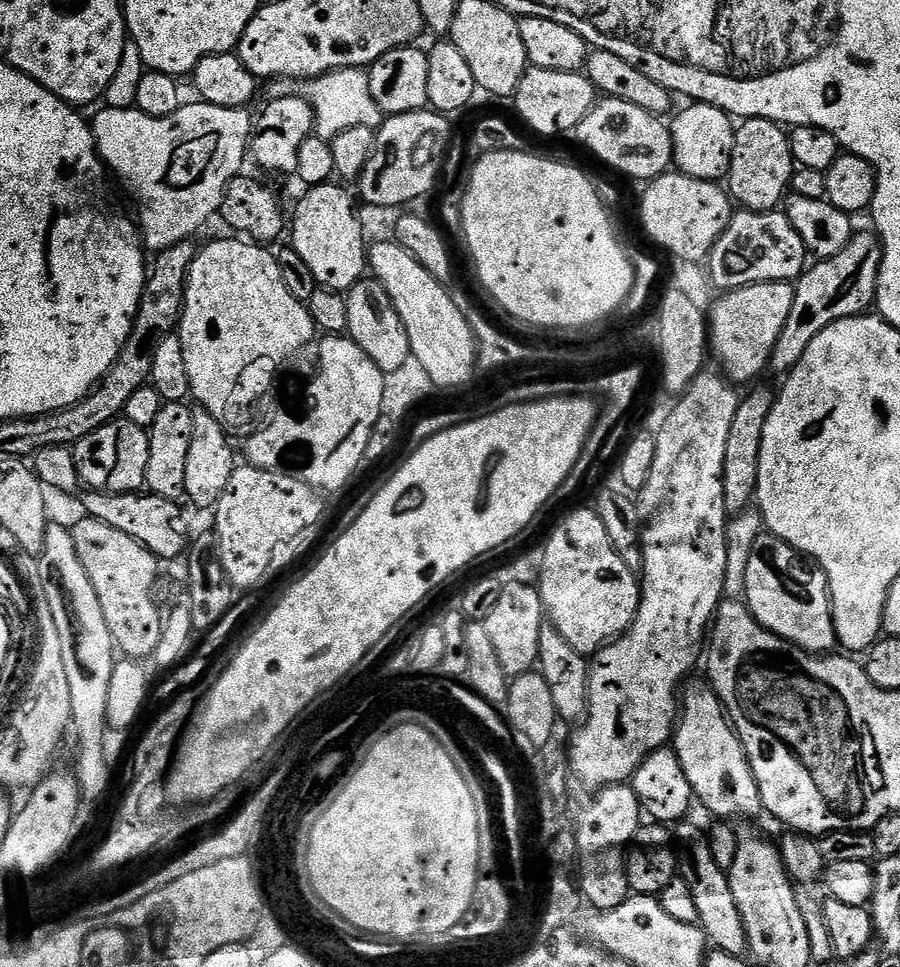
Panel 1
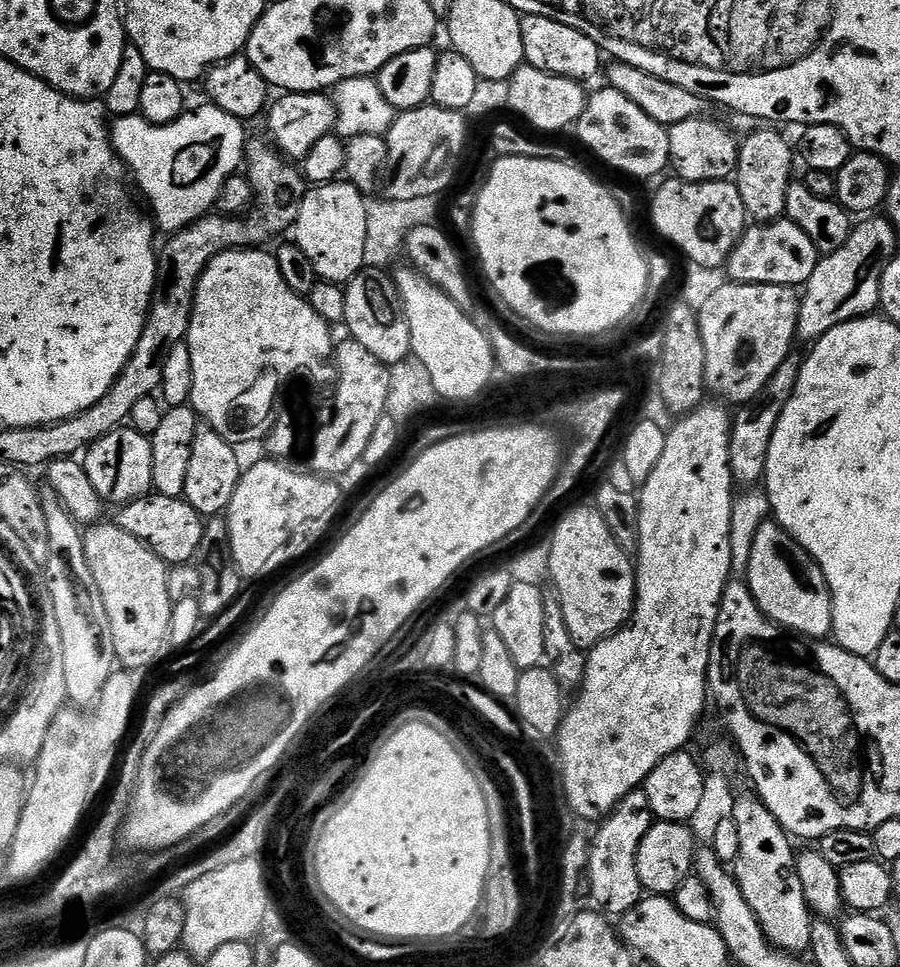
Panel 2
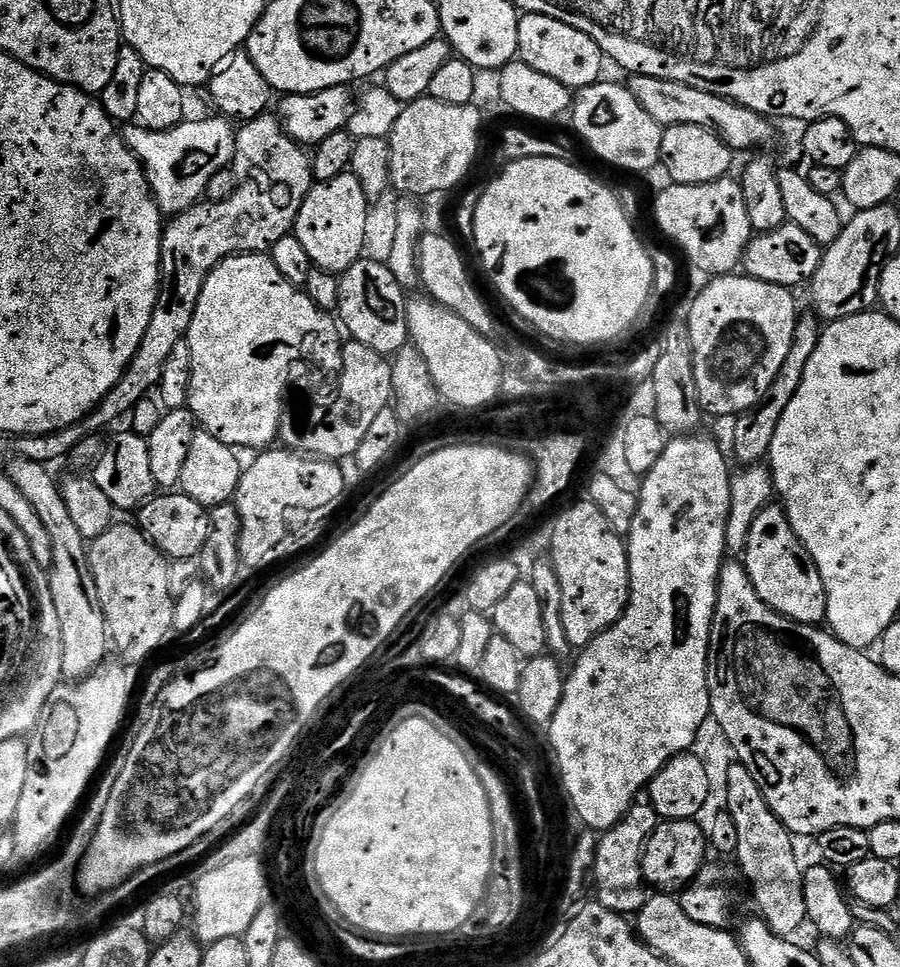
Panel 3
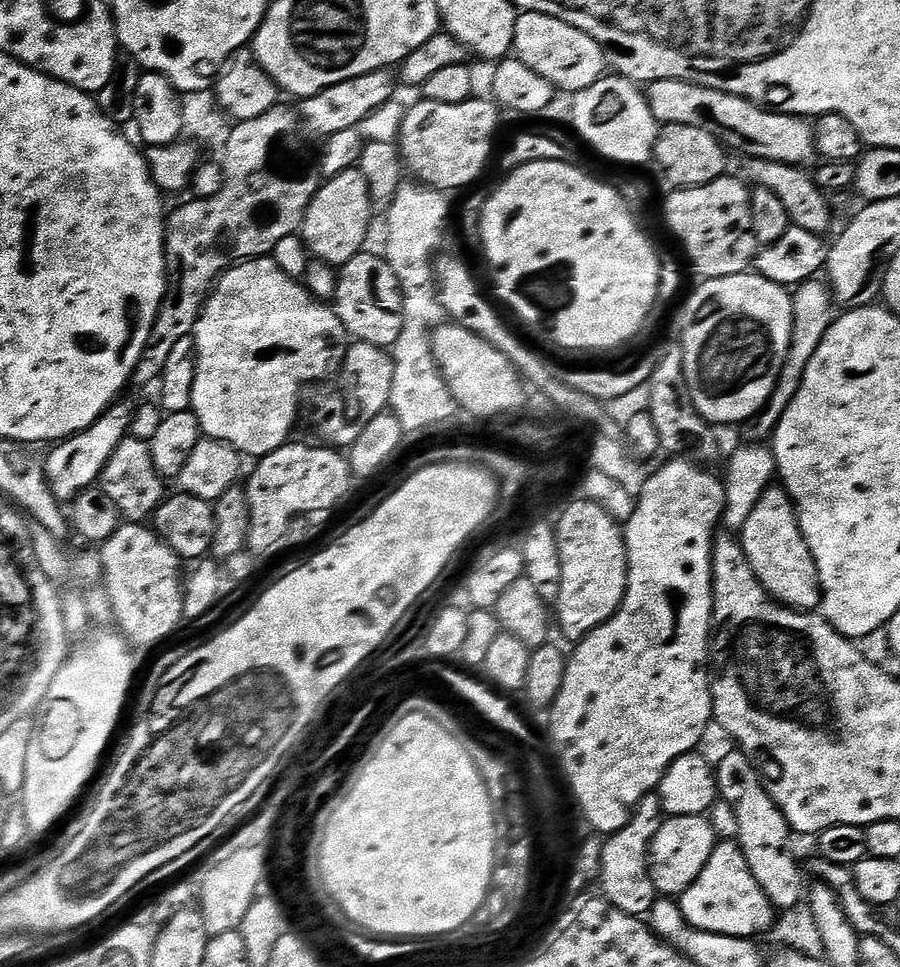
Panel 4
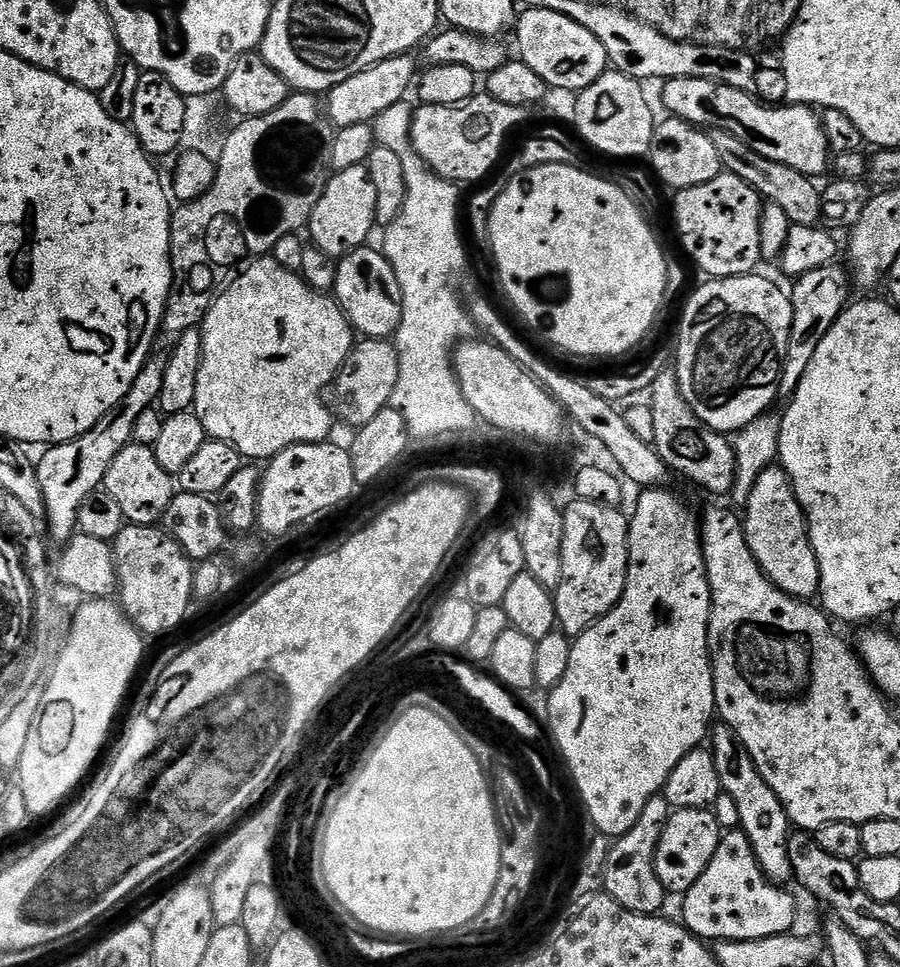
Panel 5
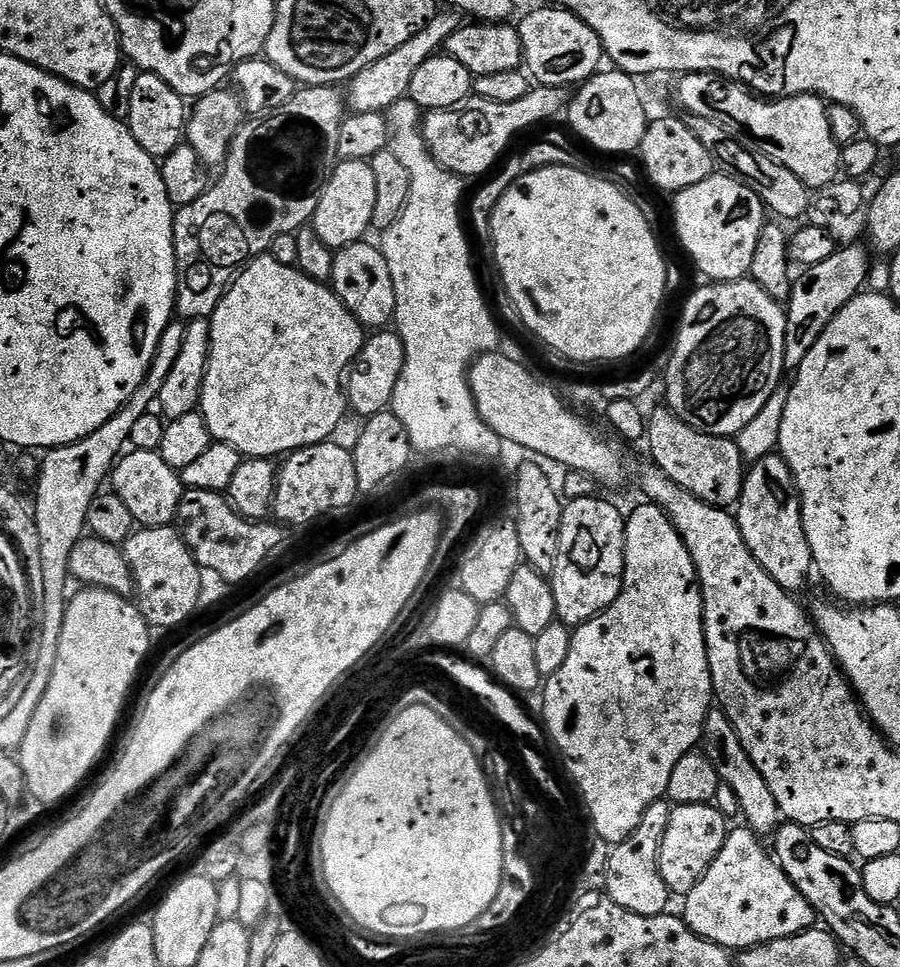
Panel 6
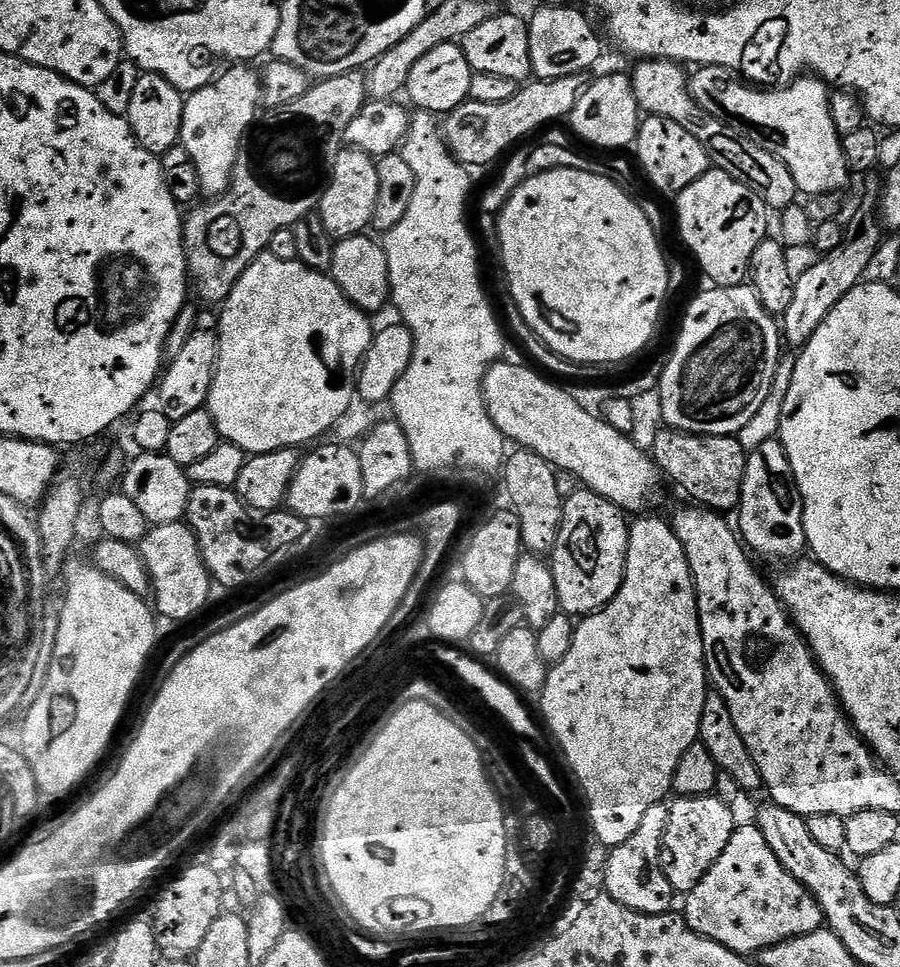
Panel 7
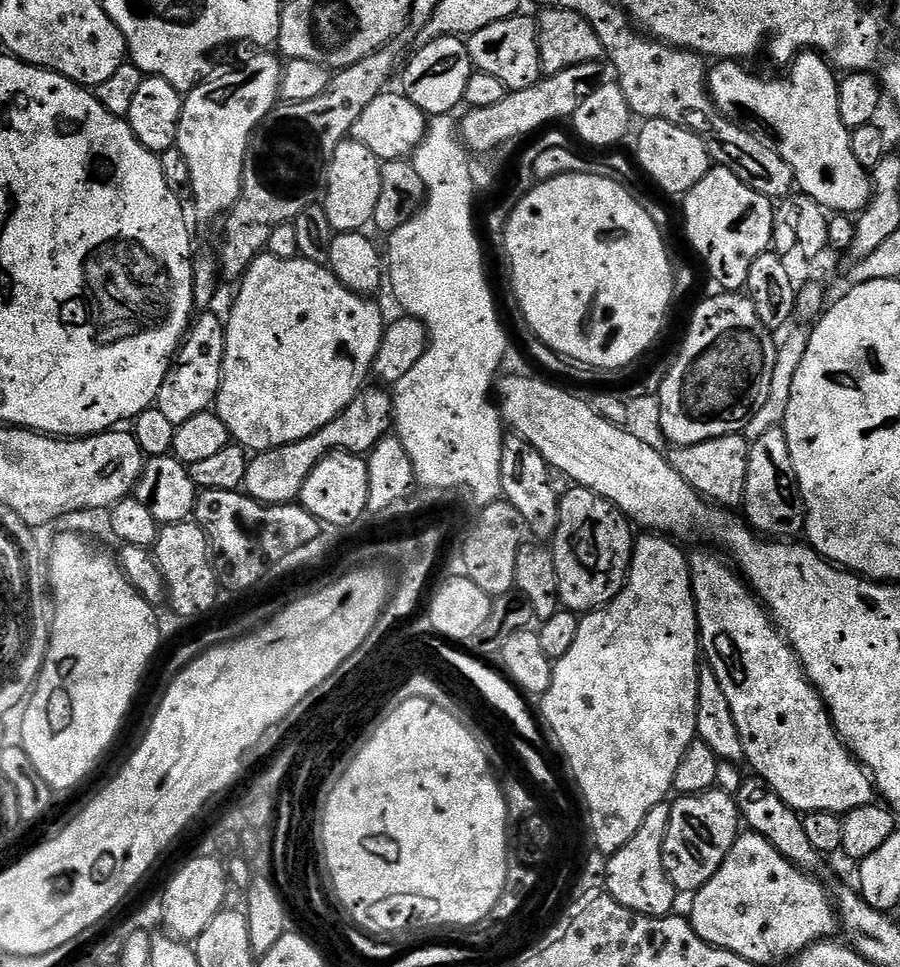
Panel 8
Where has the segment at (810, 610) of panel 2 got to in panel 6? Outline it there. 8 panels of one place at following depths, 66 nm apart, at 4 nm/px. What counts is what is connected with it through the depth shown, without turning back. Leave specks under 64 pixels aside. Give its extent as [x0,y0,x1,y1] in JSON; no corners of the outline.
[734,454,814,593]

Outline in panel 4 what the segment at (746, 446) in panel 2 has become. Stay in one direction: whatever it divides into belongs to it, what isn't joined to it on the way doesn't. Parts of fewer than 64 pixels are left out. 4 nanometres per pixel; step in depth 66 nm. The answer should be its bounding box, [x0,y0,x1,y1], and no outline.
[738,278,834,442]

